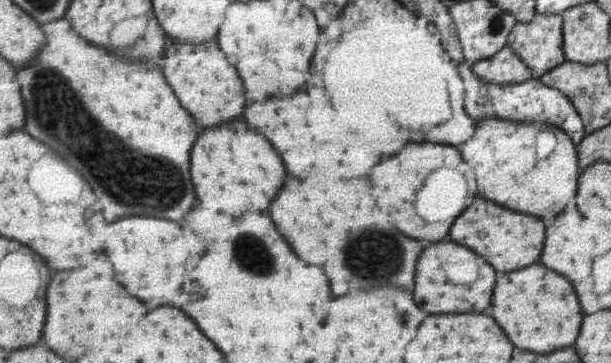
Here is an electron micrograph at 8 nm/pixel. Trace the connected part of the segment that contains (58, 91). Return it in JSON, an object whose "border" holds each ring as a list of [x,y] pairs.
{"border":[[[65,17],[42,25],[47,44],[39,56],[17,73],[27,105],[27,133],[55,145],[99,193],[105,221],[117,221],[131,215],[149,215],[181,221],[195,205],[195,185],[191,181],[191,149],[197,141],[193,115],[179,103],[173,87],[167,83],[157,63],[133,63],[125,55],[113,55],[83,39]]]}

